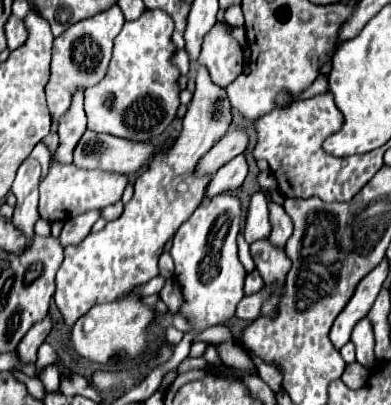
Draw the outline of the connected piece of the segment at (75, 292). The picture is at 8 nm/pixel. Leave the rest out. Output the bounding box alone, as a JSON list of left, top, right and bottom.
[54,68,232,326]

